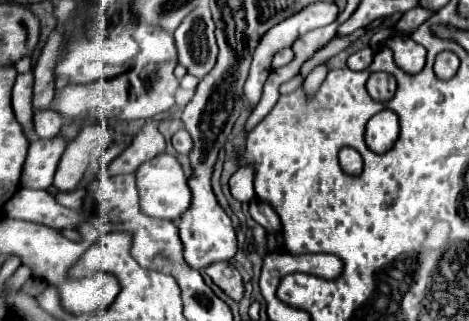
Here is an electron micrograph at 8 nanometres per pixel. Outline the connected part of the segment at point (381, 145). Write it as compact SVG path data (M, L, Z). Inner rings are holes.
M384 109L368 121L368 125L366 125L366 143L372 151L384 153L396 143L398 133L400 133L398 115L390 109Z

